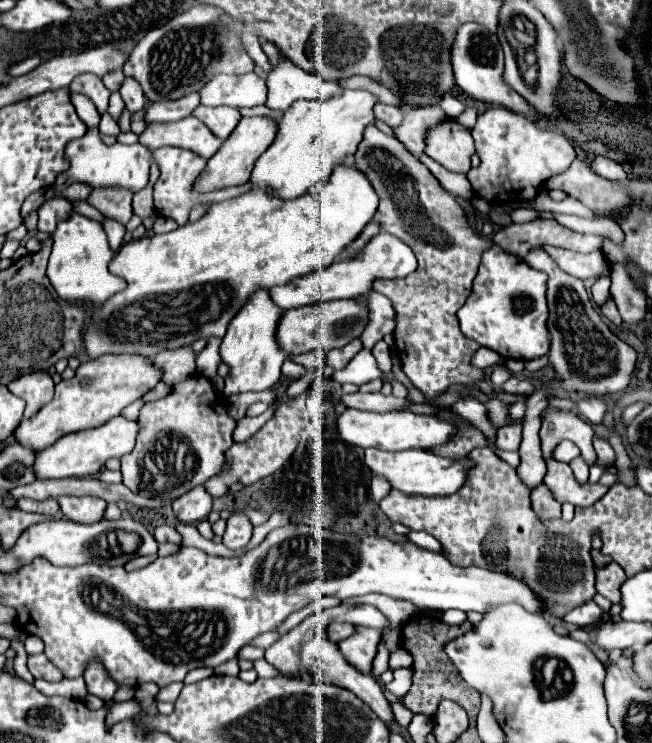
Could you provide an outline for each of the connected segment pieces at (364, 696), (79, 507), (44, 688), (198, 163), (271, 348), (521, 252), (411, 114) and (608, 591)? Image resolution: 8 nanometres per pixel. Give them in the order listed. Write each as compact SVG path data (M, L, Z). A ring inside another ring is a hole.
M341 604L337 608L329 608L329 610L323 610L319 614L313 614L309 616L307 620L303 620L297 628L289 630L287 634L283 634L271 648L267 648L265 652L265 658L271 666L275 666L275 670L281 674L281 676L313 676L317 678L319 682L325 682L325 684L335 684L339 688L345 688L345 690L351 690L355 696L359 696L365 704L371 706L371 710L387 724L387 726L399 726L393 712L391 712L391 706L389 702L385 700L383 692L381 692L381 686L379 682L371 676L371 674L361 674L355 666L351 666L339 646L335 642L331 642L327 636L325 636L325 626L329 622L351 622L351 624L359 624L359 622L369 622L369 626L373 628L385 628L389 622L387 618L371 604Z
M59 496L59 506L61 512L67 520L71 522L83 522L83 524L91 524L91 522L99 522L103 518L105 500L97 500L95 496Z
M77 678L77 680L61 680L61 682L45 682L45 680L35 680L33 682L35 688L47 696L65 696L65 698L75 698L75 700L85 700L87 688L85 688L85 680Z
M159 148L157 152L153 152L153 162L159 166L159 180L153 186L155 212L159 216L173 218L177 224L187 224L189 212L197 204L217 204L217 202L235 198L253 188L251 182L245 182L241 186L228 187L216 192L201 194L195 192L193 184L203 170L203 160L201 160L201 156L193 156L193 152L185 152L181 148Z
M259 288L249 296L243 308L229 322L227 334L221 342L221 358L225 364L231 366L231 372L225 378L225 390L223 390L225 396L251 390L267 390L279 382L281 378L279 370L287 358L277 342L277 324L281 320L281 314L283 310L273 304L269 290Z
M533 220L527 224L509 224L501 228L493 242L505 252L525 258L529 250L543 246L557 246L575 252L595 252L601 248L601 236L597 234L579 234L555 220Z
M421 106L411 108L403 122L393 128L395 138L415 156L419 156L425 150L425 132L429 126L445 120L447 114L441 110L441 106Z
M611 562L603 570L597 570L597 592L609 598L613 604L621 602L621 584L627 580L623 568L617 562Z

